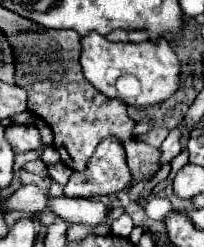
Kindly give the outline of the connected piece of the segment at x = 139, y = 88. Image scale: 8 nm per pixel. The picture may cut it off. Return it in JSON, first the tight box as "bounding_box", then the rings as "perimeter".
{"bounding_box":[80,32,180,106],"perimeter":[[[90,32],[82,36],[80,44],[80,64],[86,80],[108,98],[118,98],[132,106],[146,106],[162,102],[178,90],[180,62],[166,40],[146,40],[138,44],[110,42],[104,36]]]}

